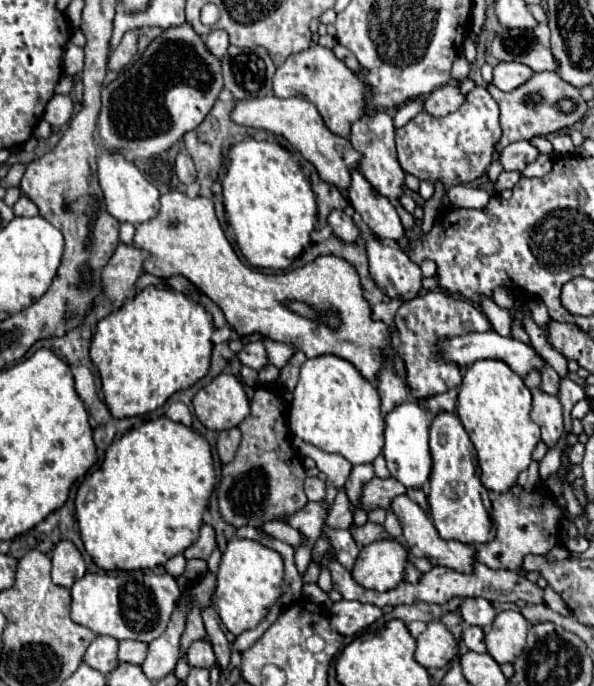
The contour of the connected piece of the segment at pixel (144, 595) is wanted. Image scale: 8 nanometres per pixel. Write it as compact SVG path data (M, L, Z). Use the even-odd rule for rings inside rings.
M113 571L113 573L85 573L71 587L71 619L89 627L95 635L111 635L119 641L135 639L151 643L157 639L177 605L181 591L175 579L167 573L155 575L151 571Z

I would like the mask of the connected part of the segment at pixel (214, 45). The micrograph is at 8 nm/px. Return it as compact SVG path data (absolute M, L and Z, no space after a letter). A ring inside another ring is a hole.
M215 29L215 31L211 31L211 35L205 39L205 43L207 43L207 47L211 49L211 53L215 53L215 57L223 57L225 53L227 53L227 47L229 47L229 35L227 35L227 31L223 31L223 29Z

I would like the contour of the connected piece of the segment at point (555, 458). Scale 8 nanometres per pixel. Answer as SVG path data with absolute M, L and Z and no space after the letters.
M561 445L547 451L547 455L541 459L541 479L547 479L551 473L559 469L559 455L561 455Z

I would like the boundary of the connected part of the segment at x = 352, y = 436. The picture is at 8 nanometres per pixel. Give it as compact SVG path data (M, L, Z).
M321 355L301 365L299 383L289 407L289 429L295 437L325 453L337 453L349 463L373 463L383 449L383 415L379 407L381 401L375 385L349 361L335 355Z

